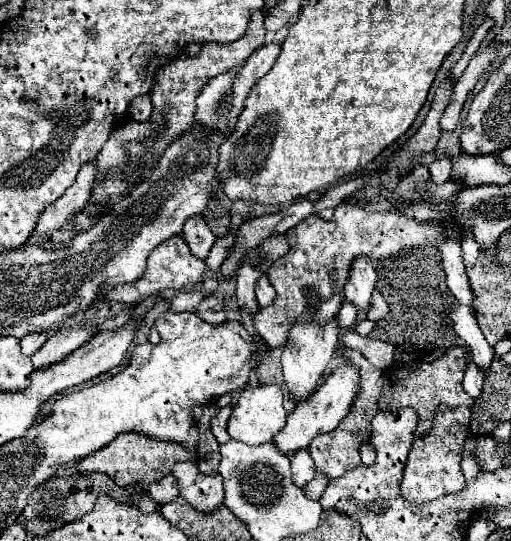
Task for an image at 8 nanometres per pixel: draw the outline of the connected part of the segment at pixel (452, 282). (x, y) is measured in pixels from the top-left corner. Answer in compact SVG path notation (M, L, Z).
M456 234L448 236L448 240L442 244L440 248L442 252L442 260L444 260L444 272L448 278L448 288L450 292L454 292L456 300L460 300L462 304L474 304L476 294L468 284L468 276L464 272L464 264L462 264L462 250L460 244L456 242Z

